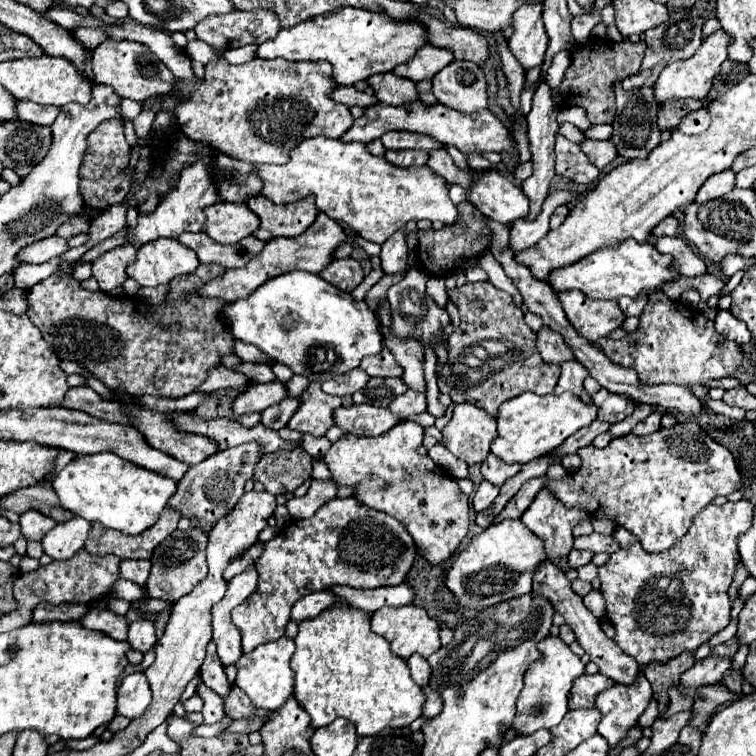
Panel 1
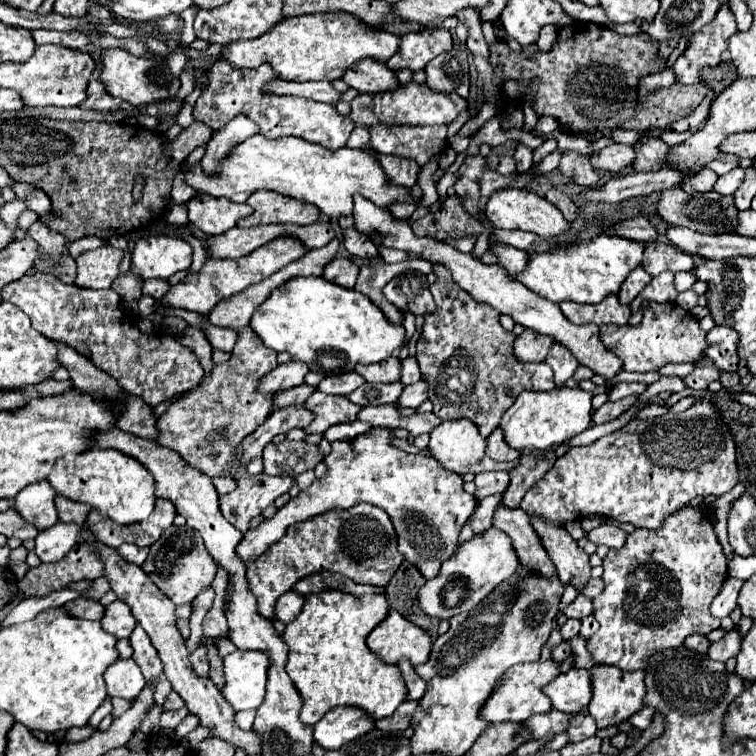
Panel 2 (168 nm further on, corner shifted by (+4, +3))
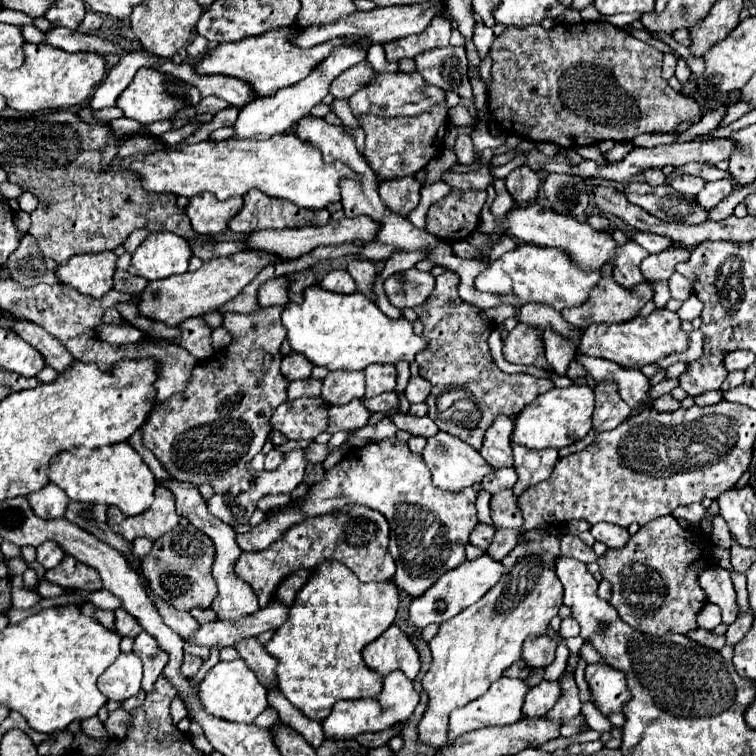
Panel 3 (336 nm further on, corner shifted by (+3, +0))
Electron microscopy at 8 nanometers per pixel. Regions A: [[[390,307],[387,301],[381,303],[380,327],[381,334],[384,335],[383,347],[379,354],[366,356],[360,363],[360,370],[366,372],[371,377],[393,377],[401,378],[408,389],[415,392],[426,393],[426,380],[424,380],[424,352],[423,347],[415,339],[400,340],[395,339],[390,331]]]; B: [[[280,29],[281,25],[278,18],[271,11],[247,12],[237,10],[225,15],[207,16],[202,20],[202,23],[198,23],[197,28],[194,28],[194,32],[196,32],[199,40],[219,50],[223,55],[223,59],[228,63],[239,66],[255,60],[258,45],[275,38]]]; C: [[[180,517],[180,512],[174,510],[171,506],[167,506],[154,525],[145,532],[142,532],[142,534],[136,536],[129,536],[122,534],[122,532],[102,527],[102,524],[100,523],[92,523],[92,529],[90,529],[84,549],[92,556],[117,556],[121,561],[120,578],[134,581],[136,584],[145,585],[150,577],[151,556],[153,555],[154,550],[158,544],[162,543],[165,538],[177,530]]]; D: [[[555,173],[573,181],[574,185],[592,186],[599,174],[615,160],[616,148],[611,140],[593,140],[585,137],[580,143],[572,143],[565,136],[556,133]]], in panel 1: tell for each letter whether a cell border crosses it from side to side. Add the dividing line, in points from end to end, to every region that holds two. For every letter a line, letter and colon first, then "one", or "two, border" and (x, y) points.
A: two, border (383, 346), (389, 350), (403, 370), (401, 377)
B: two, border (257, 45), (249, 44), (225, 49), (220, 52)
C: two, border (150, 559), (123, 559), (121, 561)
D: two, border (579, 143), (578, 146), (581, 151), (600, 171)

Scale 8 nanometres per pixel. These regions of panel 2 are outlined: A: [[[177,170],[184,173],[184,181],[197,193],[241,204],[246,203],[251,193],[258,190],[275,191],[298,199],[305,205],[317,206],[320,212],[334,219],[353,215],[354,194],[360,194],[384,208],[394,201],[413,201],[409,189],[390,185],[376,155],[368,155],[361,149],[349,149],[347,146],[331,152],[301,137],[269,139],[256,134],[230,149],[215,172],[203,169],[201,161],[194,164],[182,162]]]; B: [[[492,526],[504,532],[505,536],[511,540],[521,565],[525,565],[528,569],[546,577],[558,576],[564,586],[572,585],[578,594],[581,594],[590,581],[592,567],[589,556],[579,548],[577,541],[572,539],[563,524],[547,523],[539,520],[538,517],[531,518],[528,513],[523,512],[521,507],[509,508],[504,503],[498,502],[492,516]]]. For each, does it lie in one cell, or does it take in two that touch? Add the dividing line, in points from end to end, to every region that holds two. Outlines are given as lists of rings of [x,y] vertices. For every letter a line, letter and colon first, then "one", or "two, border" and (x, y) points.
A: one
B: two, border (531, 518), (531, 524), (541, 541), (549, 561), (553, 565), (555, 575)

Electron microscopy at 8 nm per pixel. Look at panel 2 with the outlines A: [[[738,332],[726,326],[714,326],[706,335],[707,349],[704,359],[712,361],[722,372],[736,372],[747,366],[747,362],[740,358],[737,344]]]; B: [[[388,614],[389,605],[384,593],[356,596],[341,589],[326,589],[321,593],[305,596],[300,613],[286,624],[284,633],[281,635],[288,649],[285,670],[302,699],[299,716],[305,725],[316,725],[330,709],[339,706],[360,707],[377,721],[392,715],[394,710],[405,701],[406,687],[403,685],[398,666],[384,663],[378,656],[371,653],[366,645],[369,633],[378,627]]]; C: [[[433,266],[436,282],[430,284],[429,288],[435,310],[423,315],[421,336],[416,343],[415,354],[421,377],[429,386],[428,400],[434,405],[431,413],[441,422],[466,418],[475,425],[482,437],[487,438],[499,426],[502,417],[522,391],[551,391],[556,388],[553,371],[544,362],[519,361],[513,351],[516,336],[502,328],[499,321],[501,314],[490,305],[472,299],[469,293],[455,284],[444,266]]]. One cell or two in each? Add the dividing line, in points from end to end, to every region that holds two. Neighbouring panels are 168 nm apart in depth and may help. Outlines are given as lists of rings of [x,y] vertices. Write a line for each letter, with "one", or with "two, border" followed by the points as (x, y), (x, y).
A: one
B: one
C: one

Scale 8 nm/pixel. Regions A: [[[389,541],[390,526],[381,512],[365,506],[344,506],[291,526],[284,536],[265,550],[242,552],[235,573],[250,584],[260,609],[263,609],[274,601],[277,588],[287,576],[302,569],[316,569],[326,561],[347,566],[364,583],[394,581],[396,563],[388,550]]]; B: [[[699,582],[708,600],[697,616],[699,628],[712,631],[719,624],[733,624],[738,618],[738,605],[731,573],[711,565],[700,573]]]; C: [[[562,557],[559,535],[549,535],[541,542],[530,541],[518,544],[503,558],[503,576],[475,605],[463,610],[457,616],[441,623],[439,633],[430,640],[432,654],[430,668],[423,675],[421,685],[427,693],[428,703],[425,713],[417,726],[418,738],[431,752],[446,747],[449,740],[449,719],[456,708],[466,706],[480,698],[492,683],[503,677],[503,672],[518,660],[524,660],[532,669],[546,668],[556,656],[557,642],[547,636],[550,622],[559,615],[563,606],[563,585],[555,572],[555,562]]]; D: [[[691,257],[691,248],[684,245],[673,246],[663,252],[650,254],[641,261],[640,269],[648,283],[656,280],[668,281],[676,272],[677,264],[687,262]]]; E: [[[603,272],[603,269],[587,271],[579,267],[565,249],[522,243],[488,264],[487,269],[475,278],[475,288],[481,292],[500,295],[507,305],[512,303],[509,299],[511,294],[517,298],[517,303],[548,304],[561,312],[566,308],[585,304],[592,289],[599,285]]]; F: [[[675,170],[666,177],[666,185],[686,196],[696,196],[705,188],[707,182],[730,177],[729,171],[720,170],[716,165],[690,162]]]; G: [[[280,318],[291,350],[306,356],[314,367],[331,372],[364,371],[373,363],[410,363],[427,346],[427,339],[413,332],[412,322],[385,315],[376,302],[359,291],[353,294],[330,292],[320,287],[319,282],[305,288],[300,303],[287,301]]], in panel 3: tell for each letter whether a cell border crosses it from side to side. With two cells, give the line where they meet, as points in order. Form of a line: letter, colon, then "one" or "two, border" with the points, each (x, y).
A: one
B: two, border (708, 601), (715, 602), (718, 605), (722, 622)
C: two, border (546, 634), (530, 636), (522, 644), (522, 658)
D: one
E: one
F: two, border (707, 181), (698, 175), (684, 174), (678, 175), (671, 184)
G: one

